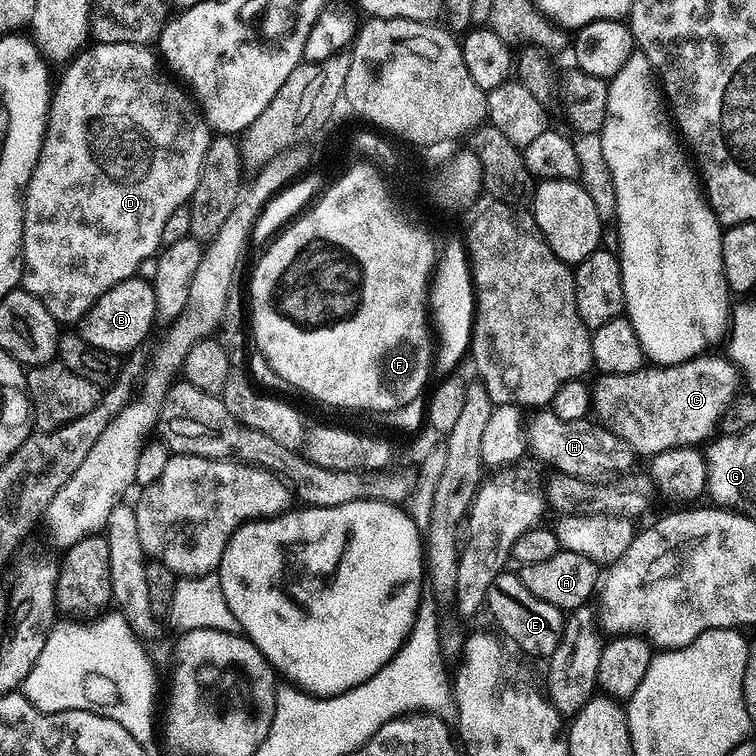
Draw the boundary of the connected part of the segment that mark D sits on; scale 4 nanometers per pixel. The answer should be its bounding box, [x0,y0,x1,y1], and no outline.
[22,43,210,326]

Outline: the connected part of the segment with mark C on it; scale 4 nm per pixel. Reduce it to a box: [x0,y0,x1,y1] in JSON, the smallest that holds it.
[591,354,742,458]

